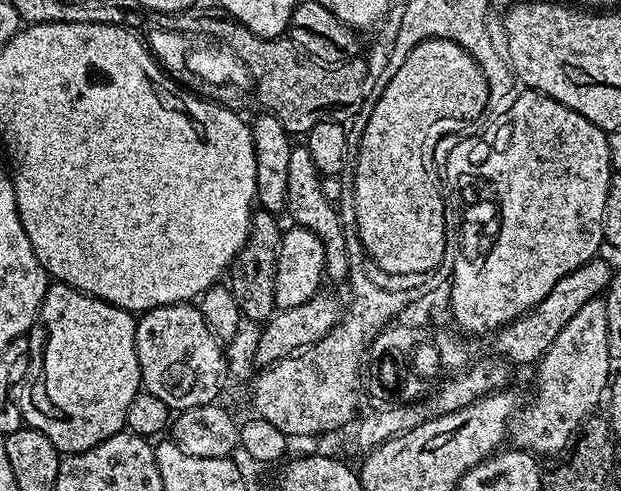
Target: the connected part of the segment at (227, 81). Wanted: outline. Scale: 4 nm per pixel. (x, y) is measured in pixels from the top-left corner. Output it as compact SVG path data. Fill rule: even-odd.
M150 28L145 37L146 46L159 65L178 84L200 97L213 100L220 88L231 88L239 92L250 92L252 81L247 67L225 42L209 35L190 36L187 33L169 33L165 29Z

